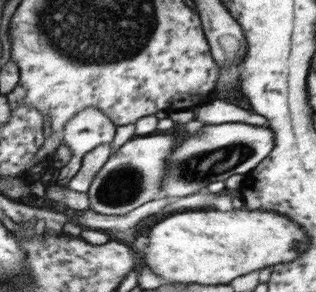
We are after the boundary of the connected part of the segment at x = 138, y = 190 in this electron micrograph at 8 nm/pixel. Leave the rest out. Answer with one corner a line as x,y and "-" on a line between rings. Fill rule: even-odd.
134,135
117,152
107,158
107,162
95,174
87,196
91,210
99,214
123,216
134,208
157,198
161,189
161,178
166,172
166,158
175,147
171,136
164,135

